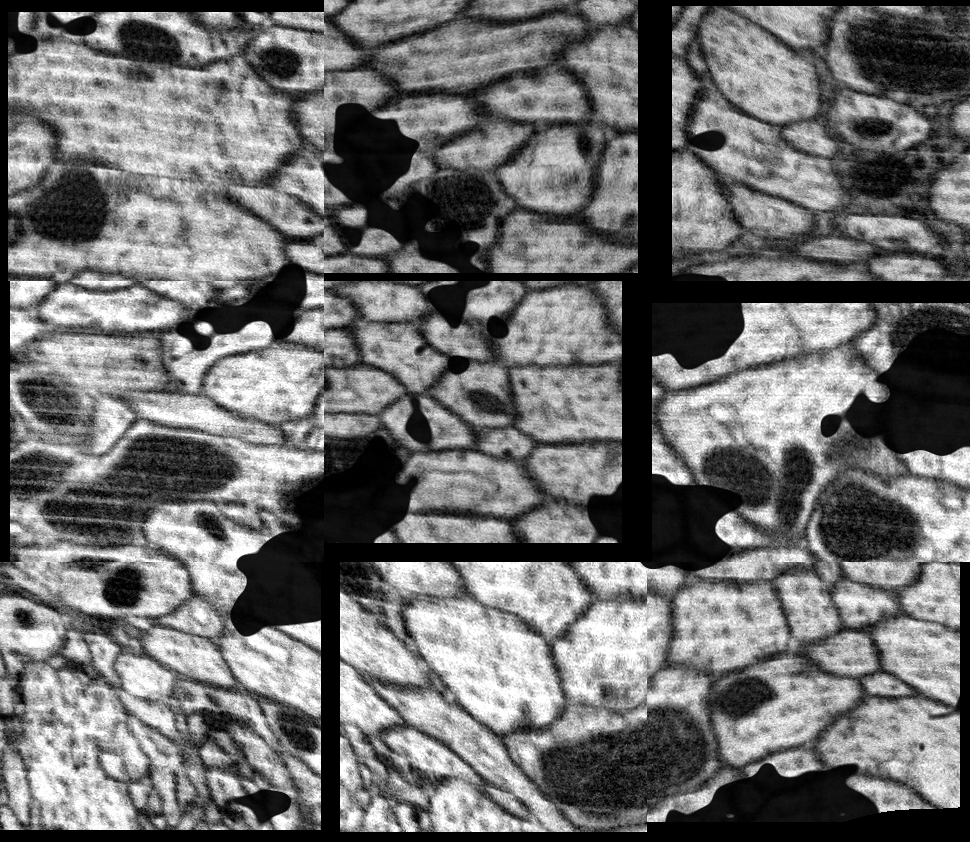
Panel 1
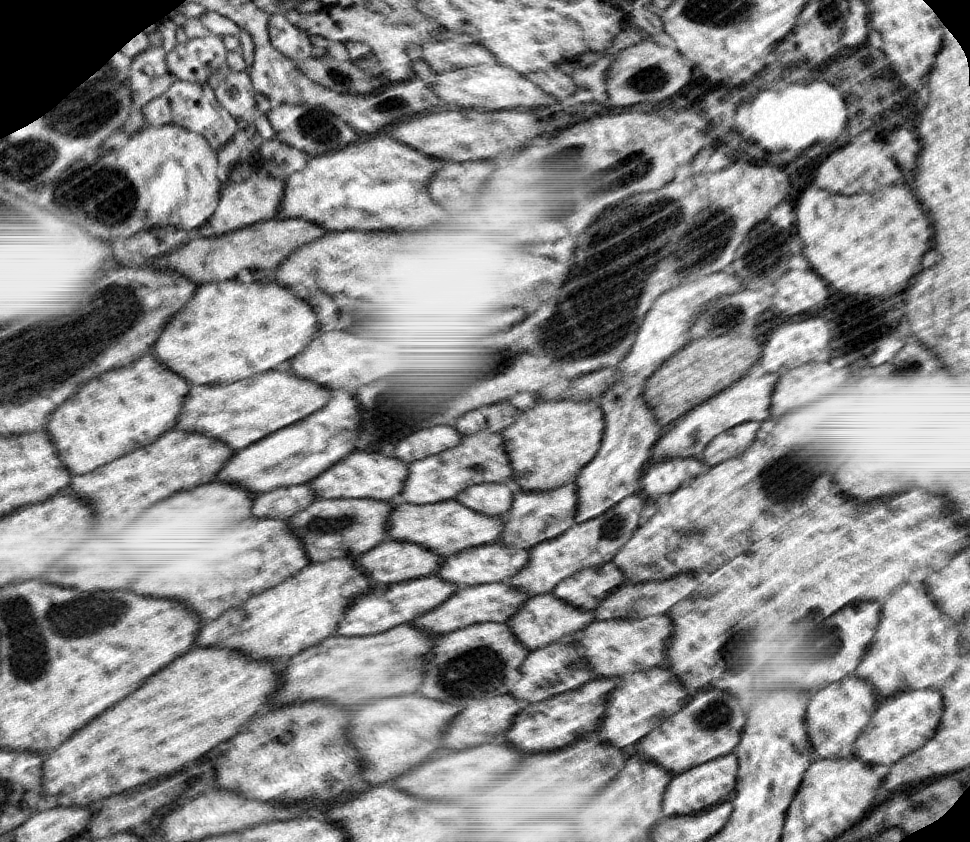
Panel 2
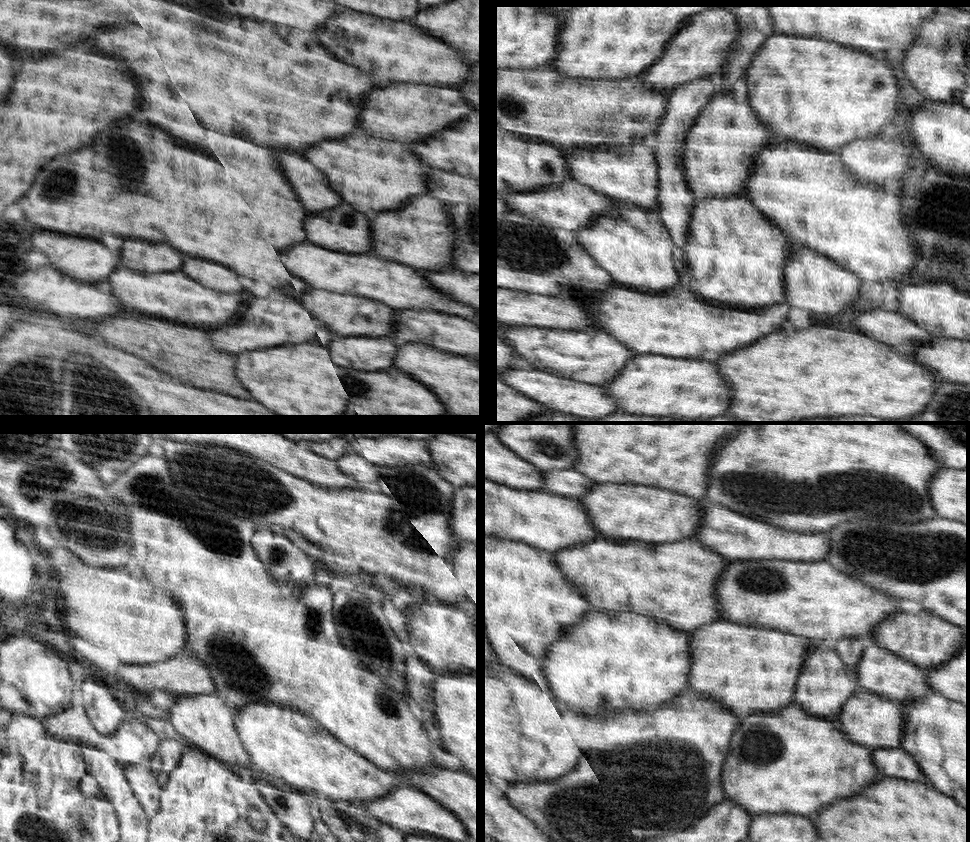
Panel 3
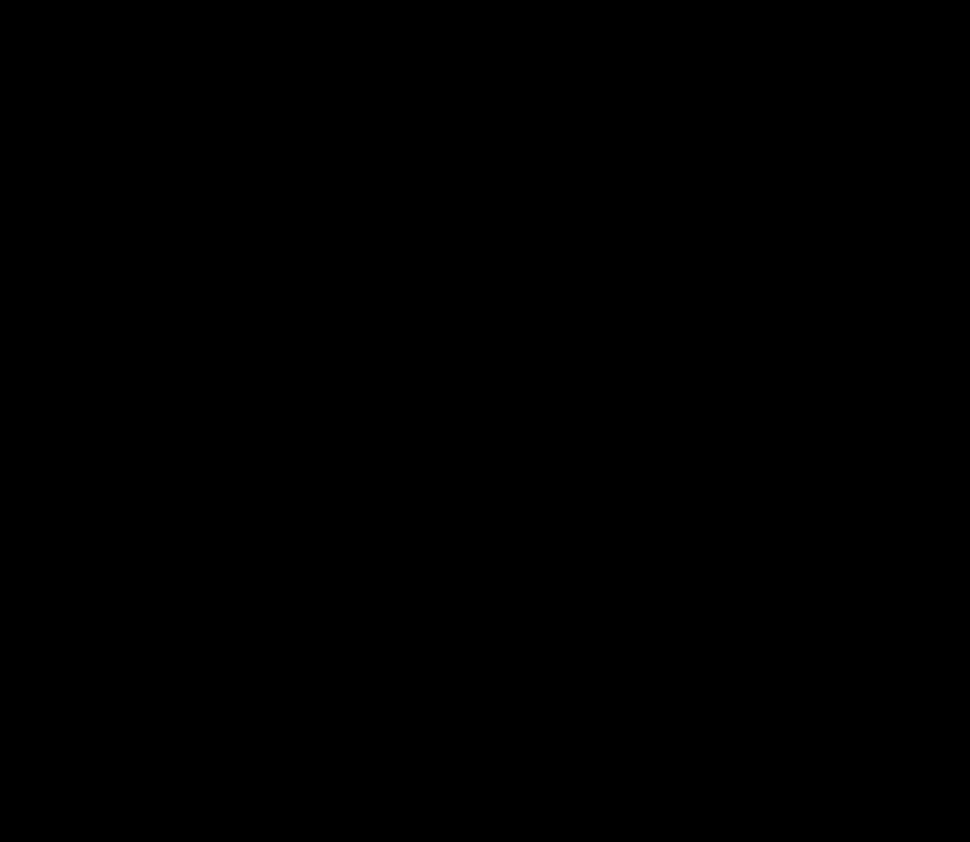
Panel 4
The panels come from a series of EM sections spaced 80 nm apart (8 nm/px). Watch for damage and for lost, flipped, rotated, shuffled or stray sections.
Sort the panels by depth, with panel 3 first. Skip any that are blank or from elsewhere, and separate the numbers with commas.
3, 1, 2

